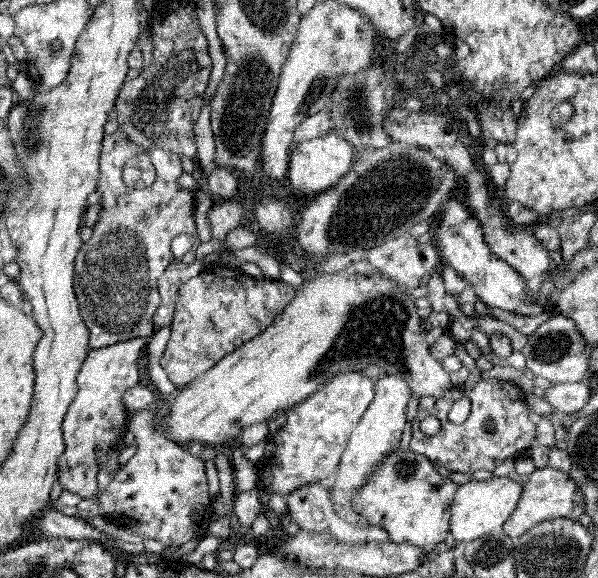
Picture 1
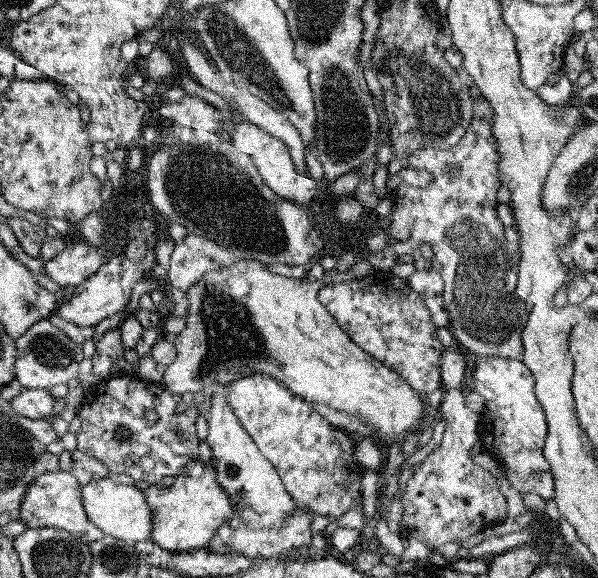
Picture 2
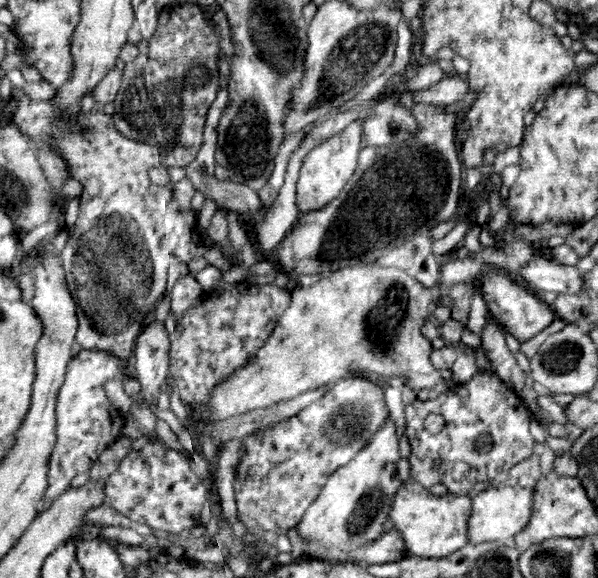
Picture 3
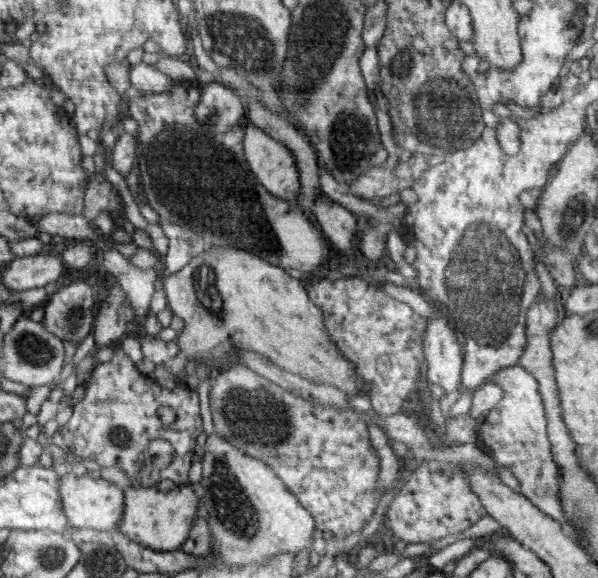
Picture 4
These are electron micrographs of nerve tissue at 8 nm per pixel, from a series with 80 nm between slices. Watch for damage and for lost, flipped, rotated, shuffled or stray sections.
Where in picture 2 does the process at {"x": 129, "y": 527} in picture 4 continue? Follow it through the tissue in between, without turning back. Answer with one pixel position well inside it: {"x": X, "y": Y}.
{"x": 185, "y": 516}

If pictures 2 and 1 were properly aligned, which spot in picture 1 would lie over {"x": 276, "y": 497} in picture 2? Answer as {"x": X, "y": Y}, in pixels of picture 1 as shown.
{"x": 331, "y": 493}

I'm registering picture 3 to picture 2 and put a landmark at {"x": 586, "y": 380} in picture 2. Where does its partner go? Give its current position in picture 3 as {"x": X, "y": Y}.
{"x": 19, "y": 367}

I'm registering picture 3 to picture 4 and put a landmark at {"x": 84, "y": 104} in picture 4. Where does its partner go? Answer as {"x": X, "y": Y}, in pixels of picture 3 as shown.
{"x": 515, "y": 113}

